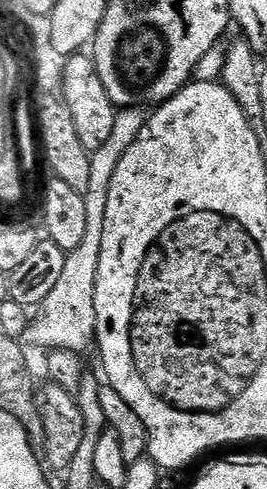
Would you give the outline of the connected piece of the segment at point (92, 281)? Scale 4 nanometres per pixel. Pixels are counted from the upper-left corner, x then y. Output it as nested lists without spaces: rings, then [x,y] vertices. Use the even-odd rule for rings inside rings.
[[[123,108],[113,120],[113,132],[109,140],[101,144],[91,154],[89,164],[89,188],[83,194],[86,209],[86,231],[81,244],[67,251],[65,269],[57,279],[57,285],[49,291],[49,296],[37,308],[39,314],[30,319],[25,335],[26,341],[40,346],[43,352],[52,350],[68,350],[80,356],[96,345],[95,325],[97,324],[97,308],[95,293],[97,292],[97,264],[101,260],[101,239],[105,237],[105,207],[109,204],[109,184],[113,184],[113,172],[117,172],[117,164],[121,164],[121,156],[133,148],[133,140],[141,132],[145,114],[139,108]]]

